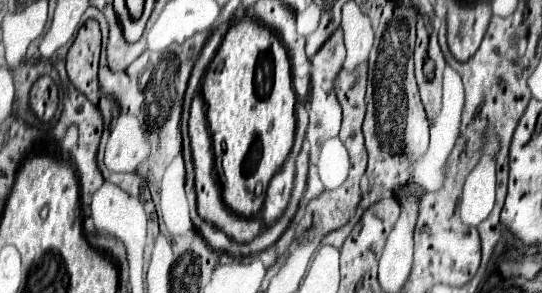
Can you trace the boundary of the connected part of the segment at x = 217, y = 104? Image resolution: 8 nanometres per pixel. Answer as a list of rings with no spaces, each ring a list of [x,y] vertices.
[[[250,17],[232,25],[206,71],[202,97],[212,145],[220,145],[224,153],[224,203],[236,215],[256,217],[264,205],[264,191],[286,161],[296,133],[290,59],[280,39]]]

